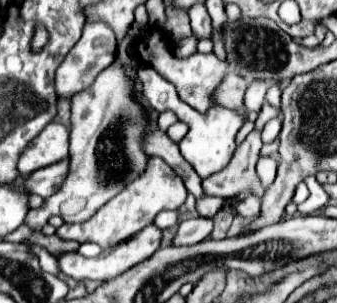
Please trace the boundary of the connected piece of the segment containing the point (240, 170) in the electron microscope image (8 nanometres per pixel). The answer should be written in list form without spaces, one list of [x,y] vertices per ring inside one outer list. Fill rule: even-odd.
[[[253,130],[243,140],[243,144],[237,146],[229,166],[225,166],[221,172],[215,172],[203,180],[203,194],[231,200],[235,194],[243,190],[251,190],[253,194],[263,196],[265,190],[255,174],[255,164],[259,160],[261,144],[263,144],[261,134]]]

